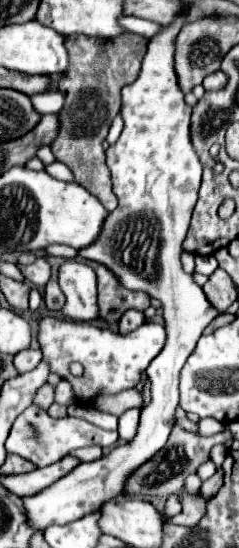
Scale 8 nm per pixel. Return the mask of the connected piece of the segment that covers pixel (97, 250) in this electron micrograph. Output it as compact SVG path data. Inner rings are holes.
M179 18L149 40L149 50L143 58L139 78L121 90L121 116L125 128L117 144L107 148L107 166L111 170L113 192L119 198L119 206L107 216L97 242L79 250L79 256L111 268L125 288L143 290L163 304L167 342L147 368L147 376L151 380L151 402L141 408L139 432L131 442L119 444L99 460L79 464L73 472L43 492L23 498L29 524L37 530L45 530L51 524L69 524L81 516L101 510L103 504L123 494L125 478L129 478L133 470L151 460L151 456L165 446L175 426L181 368L193 352L205 326L222 314L207 302L201 286L193 280L195 274L211 276L215 272L215 256L195 260L193 274L187 274L179 260L201 186L201 160L191 142L193 110L185 104L173 70L173 42L181 26L183 20ZM139 220L155 224L159 238L149 242L131 240L131 226Z

